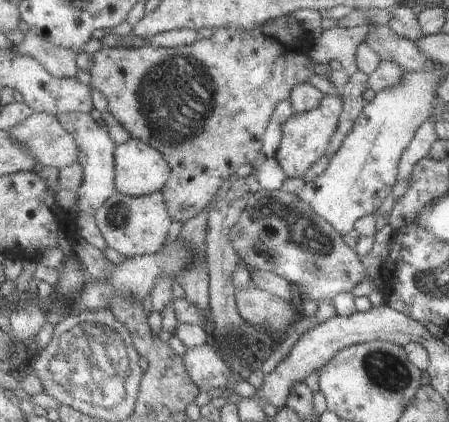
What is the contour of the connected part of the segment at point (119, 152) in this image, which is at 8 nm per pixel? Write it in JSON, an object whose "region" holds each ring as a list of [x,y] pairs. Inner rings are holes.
{"region":[[[132,138],[116,148],[116,190],[129,196],[149,196],[161,191],[171,168],[160,151]]]}

